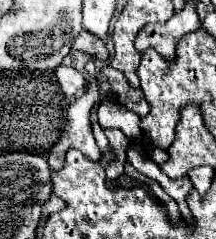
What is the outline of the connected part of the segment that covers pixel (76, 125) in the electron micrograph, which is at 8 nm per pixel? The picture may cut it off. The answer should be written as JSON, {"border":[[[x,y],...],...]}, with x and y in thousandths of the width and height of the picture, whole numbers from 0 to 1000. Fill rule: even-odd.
{"border":[[[417,343],[407,385],[352,410],[306,469],[306,527],[278,569],[278,586],[231,619],[222,636],[222,686],[241,711],[278,711],[296,686],[296,644],[324,619],[370,628],[389,653],[417,669],[463,669],[463,628],[444,611],[435,561],[426,561],[426,519],[417,519],[417,460],[444,444],[463,418],[454,393],[454,351]]]}

